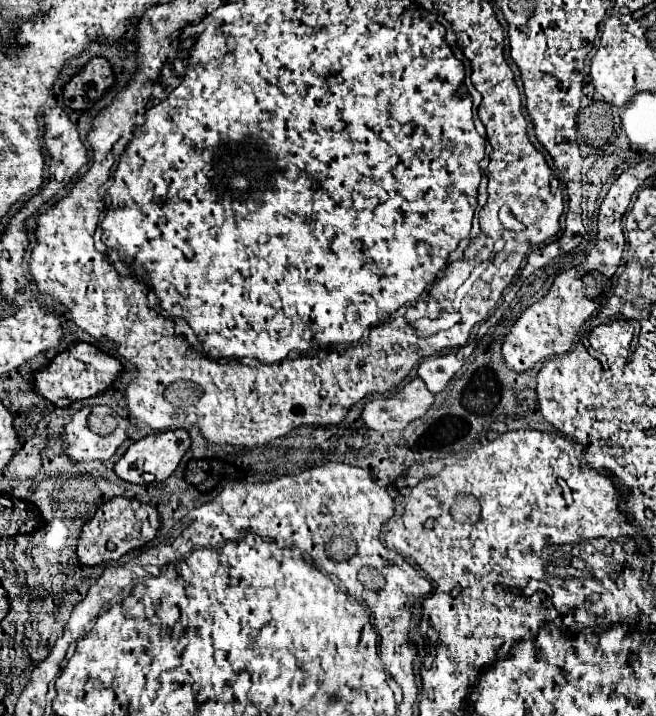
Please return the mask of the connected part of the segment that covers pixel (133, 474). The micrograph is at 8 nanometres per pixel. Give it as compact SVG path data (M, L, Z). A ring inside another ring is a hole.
M183 429L143 437L141 441L129 445L127 453L115 463L115 475L121 477L123 481L129 481L129 483L143 483L141 473L149 471L155 475L155 481L165 481L175 471L175 467L179 465L179 461L187 449L189 449L189 435Z

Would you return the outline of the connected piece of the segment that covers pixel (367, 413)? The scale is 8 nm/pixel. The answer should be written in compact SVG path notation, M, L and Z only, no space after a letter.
M415 377L389 397L377 397L365 403L363 421L375 431L401 431L411 421L423 417L433 405L433 393Z

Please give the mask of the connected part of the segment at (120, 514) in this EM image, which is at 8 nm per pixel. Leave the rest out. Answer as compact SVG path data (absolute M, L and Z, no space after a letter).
M113 497L107 503L103 503L93 515L93 519L89 519L83 525L77 541L77 557L83 565L101 565L107 561L117 561L127 551L149 543L155 537L157 529L159 529L159 513L155 507L139 503L135 499Z

